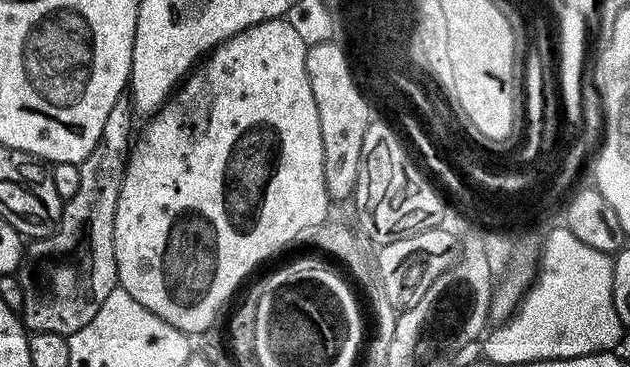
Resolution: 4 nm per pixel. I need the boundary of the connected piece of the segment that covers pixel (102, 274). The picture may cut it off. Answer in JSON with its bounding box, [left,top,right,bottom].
[20,95,134,338]

